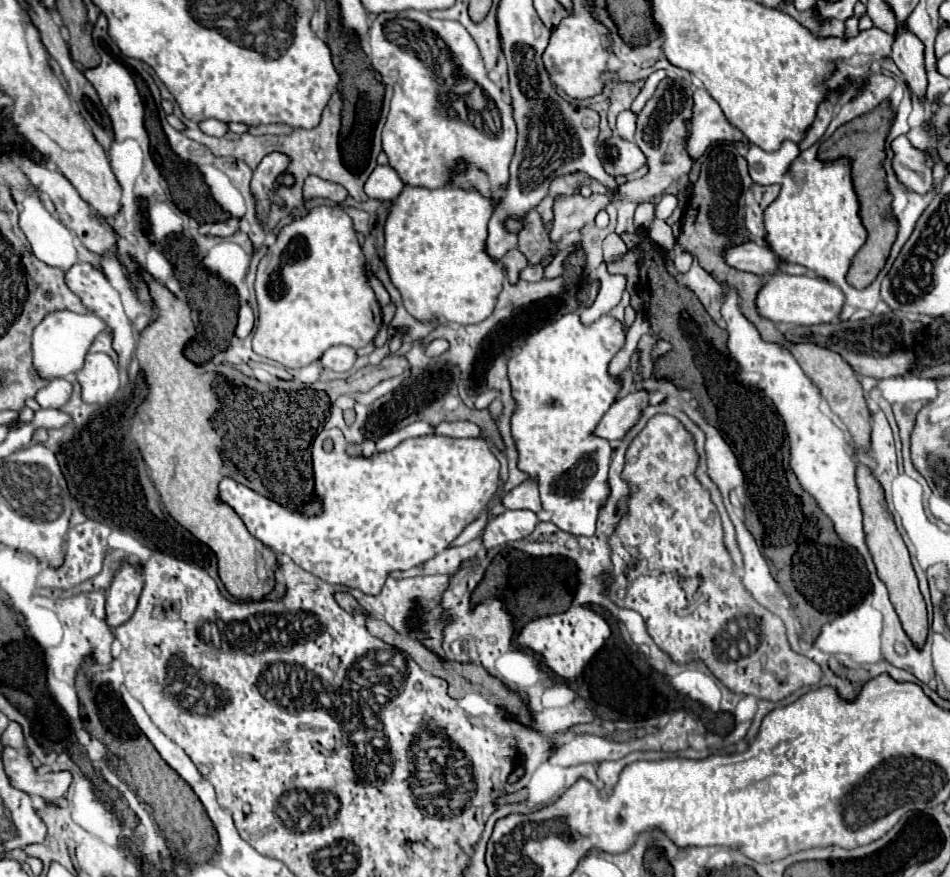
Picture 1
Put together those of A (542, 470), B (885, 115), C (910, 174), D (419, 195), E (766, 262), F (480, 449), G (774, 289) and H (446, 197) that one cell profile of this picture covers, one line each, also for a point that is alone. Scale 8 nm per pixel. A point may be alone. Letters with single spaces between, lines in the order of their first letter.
A
B
C
D H
E
F
G

